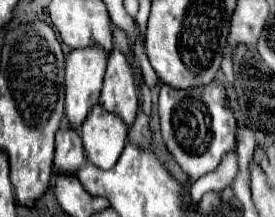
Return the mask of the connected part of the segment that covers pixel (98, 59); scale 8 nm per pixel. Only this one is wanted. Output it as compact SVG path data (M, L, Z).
M102 48L72 50L66 58L66 120L70 128L80 130L90 108L98 102L106 56Z

